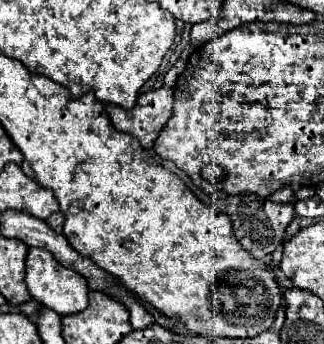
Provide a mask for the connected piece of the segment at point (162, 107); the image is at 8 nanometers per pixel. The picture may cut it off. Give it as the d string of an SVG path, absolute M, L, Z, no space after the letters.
M161 87L141 93L133 109L123 109L119 105L105 105L115 129L129 133L139 139L145 149L151 149L159 131L171 117L173 89Z

